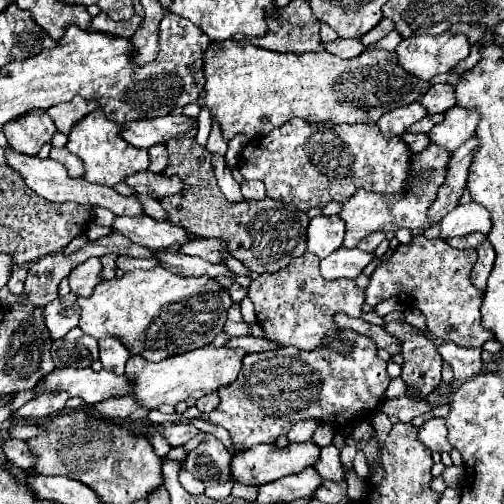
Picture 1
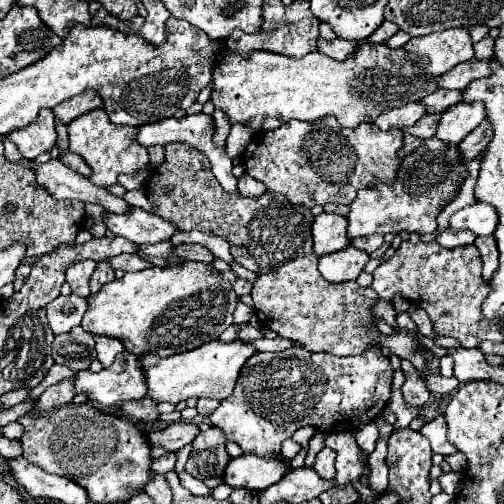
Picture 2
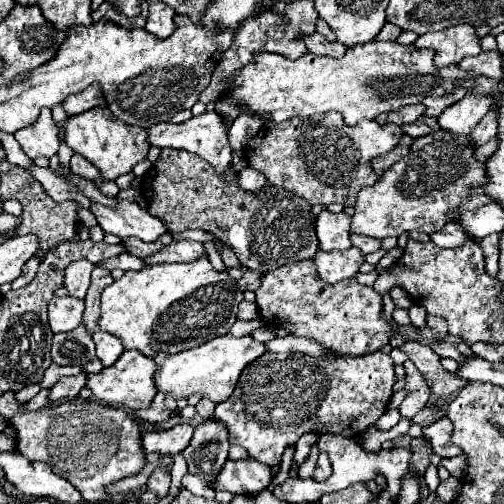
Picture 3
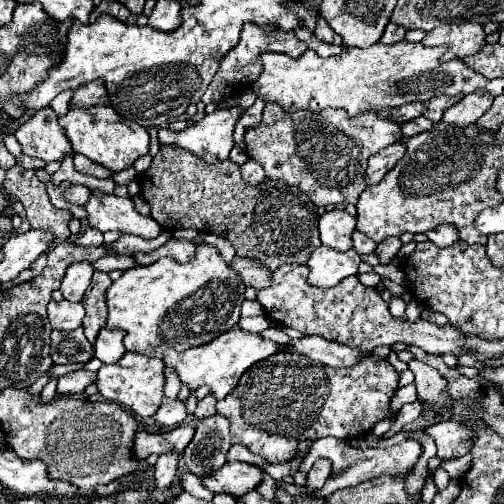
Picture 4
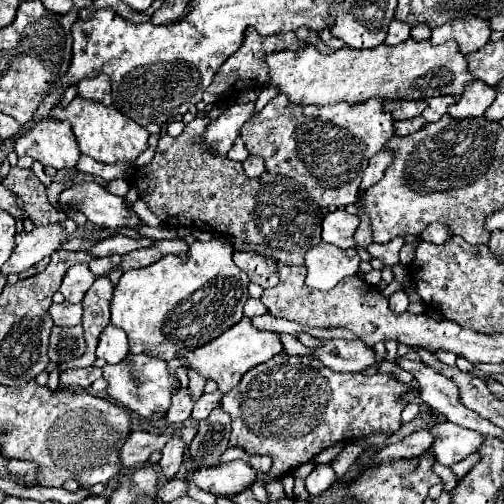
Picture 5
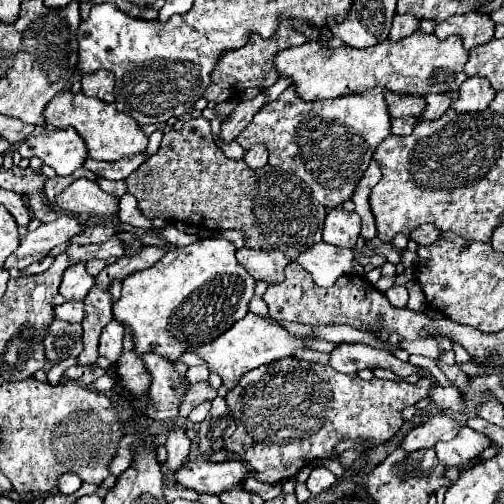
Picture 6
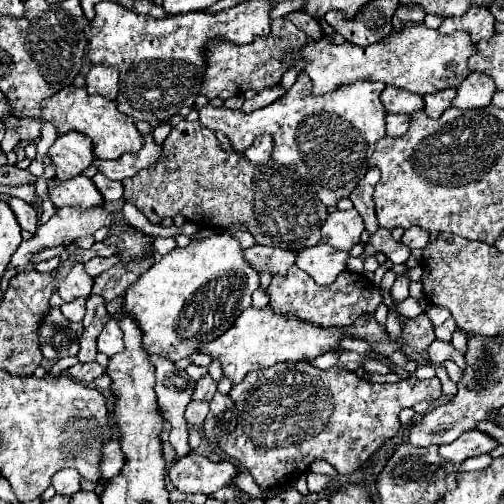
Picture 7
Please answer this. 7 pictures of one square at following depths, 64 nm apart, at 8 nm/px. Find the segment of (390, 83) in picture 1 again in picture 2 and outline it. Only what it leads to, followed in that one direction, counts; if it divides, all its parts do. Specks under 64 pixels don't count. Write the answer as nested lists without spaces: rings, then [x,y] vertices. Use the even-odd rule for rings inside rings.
[[[358,44],[356,52],[346,60],[334,60],[322,52],[310,52],[302,58],[274,54],[266,50],[252,50],[246,58],[236,52],[224,50],[212,66],[212,94],[210,102],[218,106],[230,124],[244,124],[252,132],[276,130],[288,120],[320,120],[324,116],[336,116],[344,128],[356,128],[360,122],[374,122],[384,110],[400,108],[408,102],[420,102],[426,94],[434,92],[438,82],[434,76],[424,76],[418,66],[404,60],[404,50],[392,50],[384,44]]]

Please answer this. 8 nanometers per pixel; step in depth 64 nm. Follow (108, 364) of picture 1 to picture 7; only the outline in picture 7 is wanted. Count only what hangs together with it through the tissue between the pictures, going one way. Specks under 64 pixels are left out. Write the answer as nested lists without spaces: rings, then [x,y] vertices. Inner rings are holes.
[[[110,320],[106,326],[104,326],[104,330],[102,330],[102,334],[98,336],[98,352],[102,352],[102,354],[106,354],[106,356],[114,356],[114,354],[118,354],[120,350],[124,348],[124,344],[122,344],[122,330],[120,330],[120,326],[118,326],[118,320]]]

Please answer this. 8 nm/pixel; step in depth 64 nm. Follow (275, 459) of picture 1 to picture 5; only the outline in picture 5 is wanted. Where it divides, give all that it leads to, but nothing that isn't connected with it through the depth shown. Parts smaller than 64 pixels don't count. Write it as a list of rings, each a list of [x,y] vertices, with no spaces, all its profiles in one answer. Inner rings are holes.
[[[234,460],[212,468],[200,468],[188,478],[202,490],[216,496],[234,496],[256,482],[256,470],[242,460]]]

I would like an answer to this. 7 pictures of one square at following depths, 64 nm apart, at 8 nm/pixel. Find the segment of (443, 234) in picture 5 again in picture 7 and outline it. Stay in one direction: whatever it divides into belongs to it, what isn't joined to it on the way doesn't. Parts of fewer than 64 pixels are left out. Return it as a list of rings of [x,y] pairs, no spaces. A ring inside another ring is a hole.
[[[418,226],[408,228],[402,236],[402,244],[406,244],[408,248],[424,248],[428,242],[430,242],[430,232]]]

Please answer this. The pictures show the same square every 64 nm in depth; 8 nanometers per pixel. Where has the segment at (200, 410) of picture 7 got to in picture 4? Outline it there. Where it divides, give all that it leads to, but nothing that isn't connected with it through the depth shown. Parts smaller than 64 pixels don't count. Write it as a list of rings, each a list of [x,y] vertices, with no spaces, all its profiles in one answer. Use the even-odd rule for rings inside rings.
[[[208,394],[198,402],[198,406],[194,410],[194,416],[196,418],[206,418],[206,416],[212,416],[212,414],[216,414],[216,398],[212,394]]]

